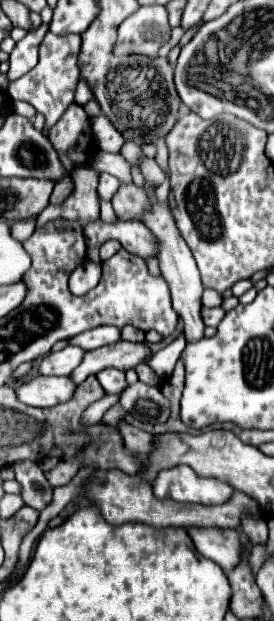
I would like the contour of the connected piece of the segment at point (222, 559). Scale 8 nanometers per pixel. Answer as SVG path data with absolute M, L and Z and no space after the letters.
M187 528L195 548L209 560L215 560L225 572L239 564L243 542L237 530L229 528Z

